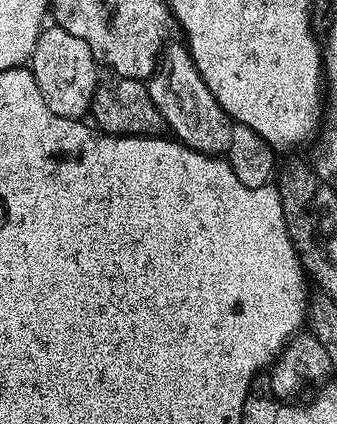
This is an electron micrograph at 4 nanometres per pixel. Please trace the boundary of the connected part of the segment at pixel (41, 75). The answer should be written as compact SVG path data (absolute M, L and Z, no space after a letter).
M55 26L45 27L32 51L30 67L34 82L38 82L40 97L54 114L71 120L89 115L92 95L98 87L98 65L94 54L90 54L90 46L86 46L82 38L74 38L74 34L66 34L66 30Z

